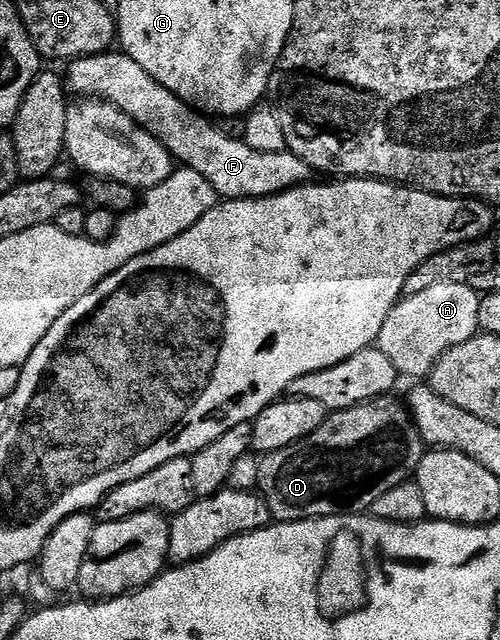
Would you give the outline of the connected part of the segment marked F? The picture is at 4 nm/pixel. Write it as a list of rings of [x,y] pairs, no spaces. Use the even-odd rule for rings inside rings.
[[[107,51],[91,57],[76,57],[69,65],[70,70],[65,70],[64,80],[71,94],[78,93],[74,95],[82,99],[111,101],[140,127],[147,129],[170,152],[175,162],[196,171],[196,175],[204,175],[204,179],[212,183],[219,198],[227,201],[246,201],[249,197],[275,197],[277,193],[285,193],[286,190],[307,184],[311,180],[312,170],[308,163],[304,163],[304,159],[289,151],[277,153],[253,150],[244,140],[228,139],[228,135],[224,135],[222,128],[209,116],[199,113],[197,109],[181,101],[172,91],[158,85],[156,79],[152,79],[152,75],[148,75],[148,71],[144,71],[144,67],[140,67],[140,63],[136,63],[136,59],[132,59],[126,53]]]

